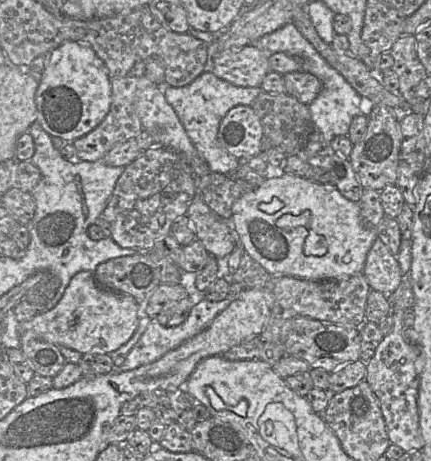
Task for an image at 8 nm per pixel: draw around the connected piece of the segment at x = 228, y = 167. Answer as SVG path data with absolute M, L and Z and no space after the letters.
M205 71L192 83L183 87L172 87L166 82L161 90L166 100L175 110L187 135L195 146L200 158L213 172L228 174L233 173L239 160L227 152L218 141L218 130L222 119L227 112L235 106L251 106L256 97L262 92L261 87L239 87L218 78L213 72Z

